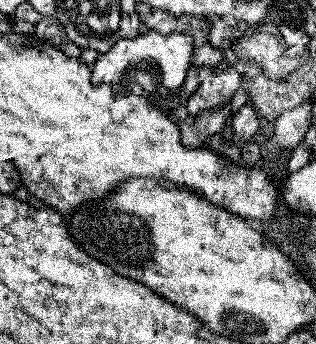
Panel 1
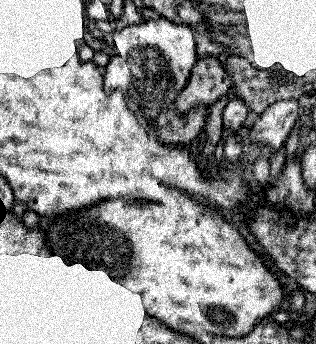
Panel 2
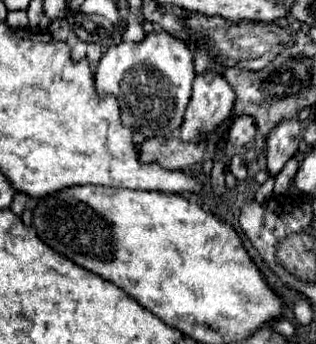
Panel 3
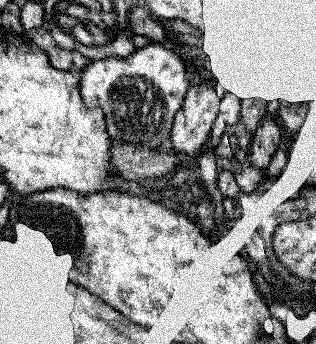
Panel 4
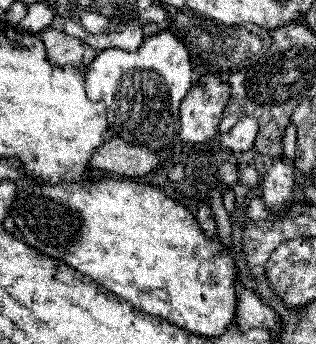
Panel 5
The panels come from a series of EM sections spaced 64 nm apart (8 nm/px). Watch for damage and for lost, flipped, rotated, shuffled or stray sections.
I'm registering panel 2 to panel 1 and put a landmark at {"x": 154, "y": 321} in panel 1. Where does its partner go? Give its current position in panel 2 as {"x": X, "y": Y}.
{"x": 145, "y": 336}

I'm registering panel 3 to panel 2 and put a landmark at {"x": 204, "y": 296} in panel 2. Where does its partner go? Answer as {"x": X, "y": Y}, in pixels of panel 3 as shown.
{"x": 201, "y": 308}

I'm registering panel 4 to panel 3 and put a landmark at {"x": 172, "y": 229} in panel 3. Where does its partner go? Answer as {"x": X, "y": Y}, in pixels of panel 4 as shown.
{"x": 160, "y": 239}

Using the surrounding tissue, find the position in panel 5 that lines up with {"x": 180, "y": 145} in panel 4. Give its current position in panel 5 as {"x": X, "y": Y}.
{"x": 185, "y": 136}

